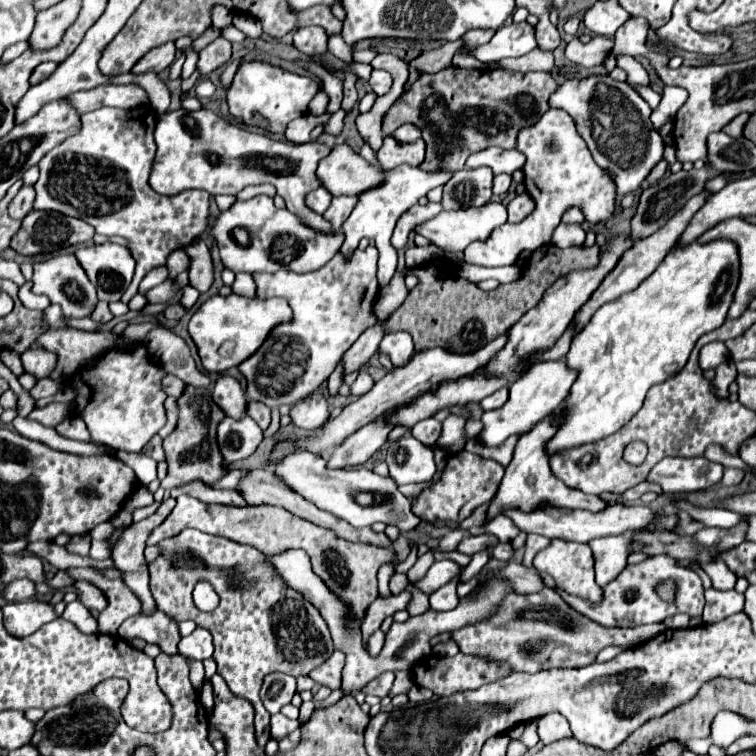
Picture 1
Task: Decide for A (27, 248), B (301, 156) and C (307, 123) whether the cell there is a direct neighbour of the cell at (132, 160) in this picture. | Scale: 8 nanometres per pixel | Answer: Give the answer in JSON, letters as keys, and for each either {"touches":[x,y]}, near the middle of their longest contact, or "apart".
{"A":{"touches":[60,212]},"B":{"touches":[153,165]},"C":"apart"}

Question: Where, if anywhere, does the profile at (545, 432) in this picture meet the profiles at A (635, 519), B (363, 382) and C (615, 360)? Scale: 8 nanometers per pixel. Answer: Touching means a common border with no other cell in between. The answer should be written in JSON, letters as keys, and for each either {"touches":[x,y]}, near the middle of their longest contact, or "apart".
{"A":{"touches":[555,507]},"B":"apart","C":{"touches":[552,436]}}

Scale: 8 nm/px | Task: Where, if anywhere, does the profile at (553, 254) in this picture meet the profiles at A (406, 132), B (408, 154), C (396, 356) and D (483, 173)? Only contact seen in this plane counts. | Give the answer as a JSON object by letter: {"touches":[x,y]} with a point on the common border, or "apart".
{"A":"apart","B":"apart","C":{"touches":[408,333]},"D":"apart"}

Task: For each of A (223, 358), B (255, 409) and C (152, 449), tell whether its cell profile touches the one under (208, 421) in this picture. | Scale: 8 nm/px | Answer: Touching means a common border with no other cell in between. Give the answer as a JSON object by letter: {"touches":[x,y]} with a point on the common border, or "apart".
{"A":"apart","B":"apart","C":{"touches":[163,449]}}

